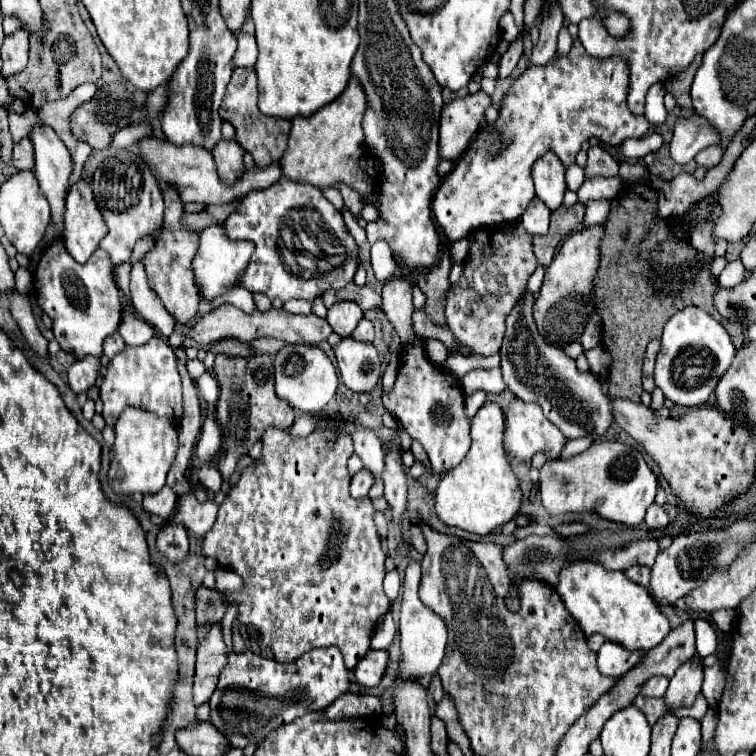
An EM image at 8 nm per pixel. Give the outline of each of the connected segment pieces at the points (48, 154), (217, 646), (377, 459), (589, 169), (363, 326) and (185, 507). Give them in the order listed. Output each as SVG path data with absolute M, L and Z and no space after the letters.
M42 122L34 124L28 138L34 146L36 180L52 206L52 220L56 222L56 230L62 234L64 196L68 190L68 176L72 172L70 154L56 132Z
M214 624L208 636L200 642L196 654L196 672L194 672L194 704L200 706L208 702L210 694L216 688L218 676L226 664L226 644L222 638L222 624Z
M358 428L354 430L352 440L354 440L354 452L360 456L364 468L370 470L376 480L382 478L382 470L386 464L384 464L384 450L376 432Z
M592 146L588 150L588 164L584 168L586 178L596 178L596 176L618 176L618 162L600 146Z
M362 318L362 322L356 326L356 330L354 330L354 334L350 338L356 338L360 342L372 342L374 340L374 326L372 326L372 322Z
M180 494L170 522L182 522L194 538L204 538L216 518L216 504L200 504L192 494Z

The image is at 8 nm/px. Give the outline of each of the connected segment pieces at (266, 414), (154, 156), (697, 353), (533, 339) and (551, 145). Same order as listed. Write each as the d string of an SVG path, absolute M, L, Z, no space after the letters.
M216 354L214 376L220 386L216 418L224 434L224 456L218 462L218 470L222 472L224 480L232 478L238 460L250 452L266 428L290 428L294 422L294 408L286 406L286 402L282 402L274 390L272 362L274 360L268 354L248 358Z
M144 138L138 142L138 154L140 158L146 162L146 166L150 166L152 174L178 188L178 198L180 202L206 202L206 204L226 204L234 198L240 198L240 196L246 196L248 192L252 190L262 190L262 188L268 188L272 186L274 182L280 180L282 172L278 168L278 164L274 162L272 166L268 166L266 170L244 170L244 176L240 178L240 182L236 186L224 186L220 180L218 180L218 174L216 174L216 164L212 160L212 154L206 152L206 150L200 150L198 146L182 146L182 148L176 148L174 144L162 140L162 138Z
M686 308L674 314L662 334L662 346L656 358L654 378L664 396L680 406L702 406L714 392L722 374L730 368L736 348L720 322L710 318L704 310Z
M524 290L514 304L514 310L506 318L506 336L500 348L500 368L506 388L524 402L538 402L546 418L554 422L562 430L562 434L566 434L566 438L596 438L604 434L614 420L608 398L606 394L602 394L600 382L594 374L580 374L572 358L544 342L544 338L538 334L538 328L534 326L534 302L536 294Z
M574 40L574 46L568 56L554 56L554 60L540 68L528 68L510 88L502 102L502 112L496 124L486 126L470 142L468 150L460 156L454 170L442 180L440 188L432 200L432 212L436 224L444 230L450 240L466 238L474 228L494 226L504 220L518 222L526 206L534 198L534 184L530 178L532 164L546 152L554 150L564 166L576 162L580 146L588 138L598 138L604 144L618 146L628 138L642 138L650 122L644 116L636 116L626 106L628 94L628 66L622 58L592 58L586 54L580 40Z

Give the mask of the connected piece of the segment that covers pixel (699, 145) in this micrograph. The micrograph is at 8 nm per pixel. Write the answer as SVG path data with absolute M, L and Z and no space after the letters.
M692 116L690 120L680 120L674 130L674 138L670 142L670 156L676 164L688 164L694 156L706 146L718 144L718 132L700 116Z

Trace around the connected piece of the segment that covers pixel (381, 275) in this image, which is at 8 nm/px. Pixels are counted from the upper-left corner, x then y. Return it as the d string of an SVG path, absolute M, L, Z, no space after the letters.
M386 242L372 244L372 268L380 282L386 282L388 278L394 276L396 262L394 262L394 254L392 254L390 246L386 246Z

